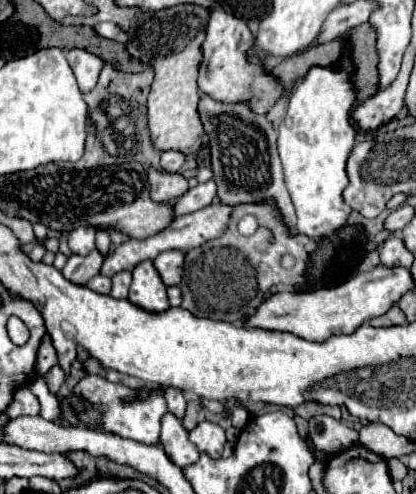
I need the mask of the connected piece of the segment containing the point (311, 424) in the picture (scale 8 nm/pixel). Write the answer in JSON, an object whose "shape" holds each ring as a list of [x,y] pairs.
{"shape":[[[314,415],[308,421],[308,435],[314,443],[314,449],[328,455],[344,451],[344,447],[352,447],[352,443],[358,443],[356,429],[350,429],[328,415]]]}

